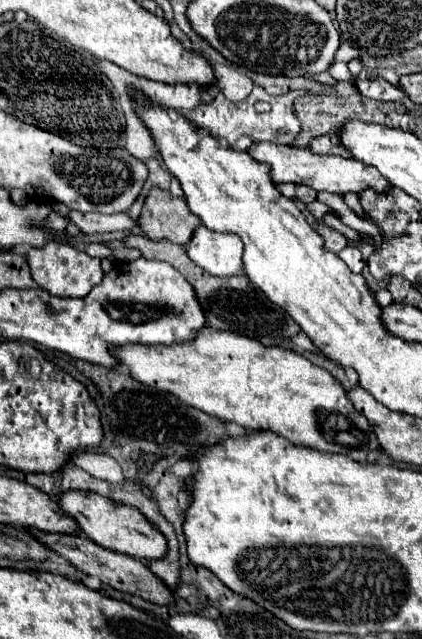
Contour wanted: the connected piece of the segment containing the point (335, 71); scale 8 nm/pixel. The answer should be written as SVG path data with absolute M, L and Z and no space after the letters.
M334 61L328 71L334 77L334 81L350 81L352 79L352 75L350 75L350 71L348 71L344 61Z

